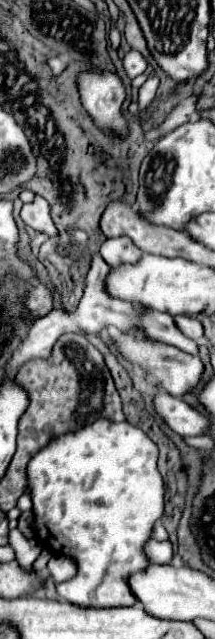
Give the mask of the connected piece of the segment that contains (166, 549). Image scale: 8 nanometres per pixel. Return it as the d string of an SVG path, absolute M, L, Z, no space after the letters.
M149 540L145 546L145 552L153 564L171 564L173 562L173 546L171 542L159 542L159 540Z

